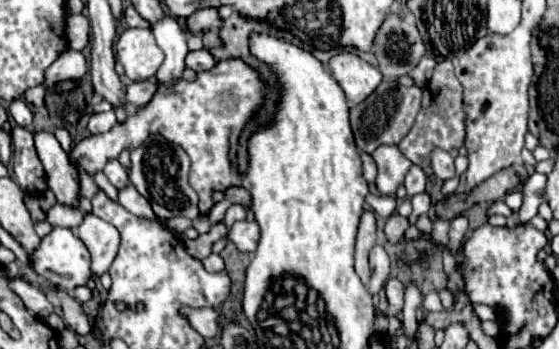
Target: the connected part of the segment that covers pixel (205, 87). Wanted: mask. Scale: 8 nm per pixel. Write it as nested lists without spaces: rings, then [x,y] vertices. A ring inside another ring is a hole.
[[[220,61],[210,71],[198,73],[194,83],[180,79],[174,87],[158,85],[154,99],[146,107],[138,109],[134,115],[128,115],[128,119],[122,125],[116,125],[112,131],[82,139],[72,149],[70,161],[76,165],[76,169],[84,169],[88,175],[94,175],[104,169],[108,159],[118,157],[122,149],[134,149],[148,139],[148,133],[160,133],[188,153],[192,161],[190,185],[200,195],[200,213],[208,213],[212,209],[214,189],[224,191],[230,185],[240,185],[238,171],[232,167],[228,157],[228,137],[232,129],[242,129],[262,103],[262,89],[264,85],[258,79],[258,73],[244,61]]]

